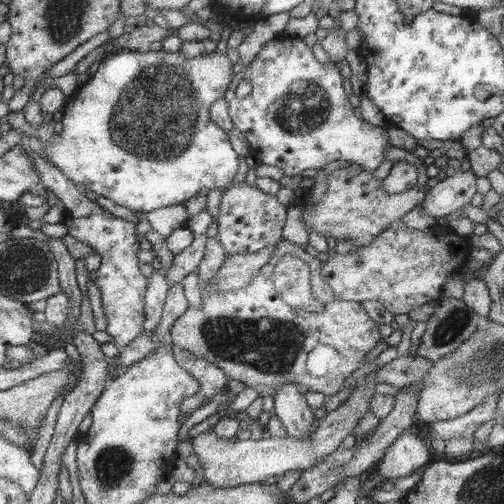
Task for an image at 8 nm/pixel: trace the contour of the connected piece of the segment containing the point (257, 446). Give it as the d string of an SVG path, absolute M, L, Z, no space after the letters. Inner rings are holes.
M368 372L350 396L320 420L320 425L311 436L304 440L298 438L269 437L259 440L238 439L231 442L230 439L219 437L214 431L208 431L193 438L193 453L199 458L199 464L204 468L204 482L216 488L232 488L241 484L263 483L275 480L288 470L304 470L313 467L328 454L332 454L342 445L346 436L352 435L354 427L366 415L371 406L371 398L375 393L374 387L377 372Z

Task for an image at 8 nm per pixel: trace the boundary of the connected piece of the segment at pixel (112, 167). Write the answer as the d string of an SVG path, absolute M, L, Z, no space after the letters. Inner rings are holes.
M142 49L140 51L120 50L108 53L101 59L98 69L94 72L88 82L80 86L80 88L69 98L65 106L60 110L56 121L59 124L59 134L54 133L53 139L47 146L41 143L44 152L50 157L51 163L60 169L72 182L76 184L84 184L88 190L95 192L99 196L110 198L116 204L125 206L136 212L149 213L157 208L174 206L183 204L185 200L198 195L202 188L226 189L234 180L234 176L238 172L240 166L240 158L232 149L228 132L222 130L209 117L209 108L218 100L225 96L225 92L230 87L233 78L232 62L228 55L222 55L217 51L211 53L200 54L200 56L187 57L185 54L178 52L168 52L164 49L159 51L150 51Z

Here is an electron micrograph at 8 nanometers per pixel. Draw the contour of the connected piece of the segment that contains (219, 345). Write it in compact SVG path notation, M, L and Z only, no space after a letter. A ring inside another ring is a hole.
M280 244L262 270L250 284L232 292L208 290L202 295L202 307L188 310L170 328L172 344L201 357L222 369L230 381L238 380L254 388L259 396L274 396L283 384L294 383L303 390L325 394L327 398L338 393L344 381L362 366L367 355L378 346L382 337L375 323L358 302L338 300L322 277L319 258L306 252L302 246ZM286 254L293 254L308 263L312 271L312 288L322 310L308 313L290 307L273 282L273 271ZM323 344L342 355L337 370L325 377L316 377L306 371L308 354Z

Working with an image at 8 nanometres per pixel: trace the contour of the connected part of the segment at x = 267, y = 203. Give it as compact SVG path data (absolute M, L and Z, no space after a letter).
M246 181L236 183L222 195L216 238L230 255L255 253L266 246L276 245L283 238L287 207L280 203L276 196L266 195Z

